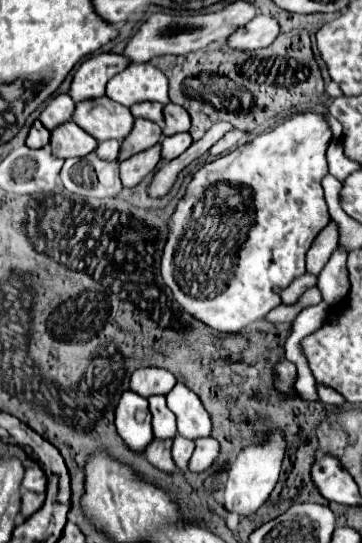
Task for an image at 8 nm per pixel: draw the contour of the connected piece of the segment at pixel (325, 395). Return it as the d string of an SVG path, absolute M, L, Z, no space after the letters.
M317 382L315 386L317 386L317 394L319 394L319 400L321 400L321 402L327 402L327 404L335 404L335 406L339 406L339 404L343 404L343 402L345 402L345 400L341 398L341 394L337 394L333 388L321 386L319 382Z

